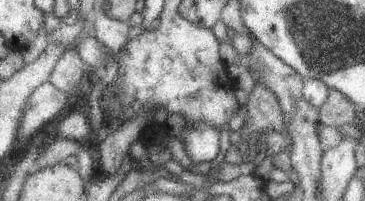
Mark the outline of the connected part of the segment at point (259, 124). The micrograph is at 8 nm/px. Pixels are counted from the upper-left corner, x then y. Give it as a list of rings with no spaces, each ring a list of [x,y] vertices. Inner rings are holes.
[[[255,83],[255,86],[247,96],[248,101],[246,104],[246,120],[240,128],[240,148],[248,150],[248,138],[252,133],[274,130],[285,132],[284,123],[282,116],[282,109],[276,96],[262,84]]]

